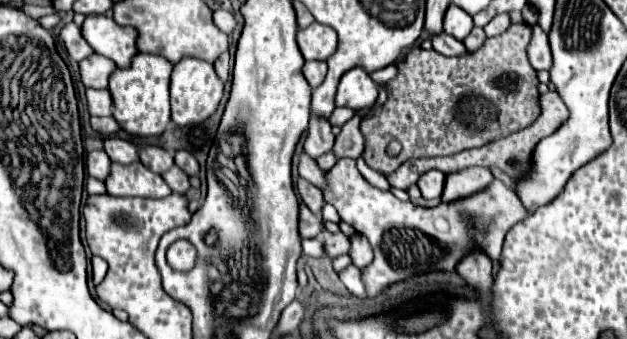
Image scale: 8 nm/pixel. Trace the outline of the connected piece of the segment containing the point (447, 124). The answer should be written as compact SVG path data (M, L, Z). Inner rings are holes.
M512 24L500 36L486 38L478 50L454 58L446 58L436 50L412 48L398 64L398 74L384 84L390 96L384 102L380 116L370 116L360 122L360 132L366 142L362 152L366 164L378 170L380 174L390 174L394 172L394 168L398 168L410 158L450 156L468 148L480 148L482 144L488 144L492 140L498 140L530 126L540 114L536 70L526 58L530 30L532 28L528 24ZM392 140L398 140L402 144L402 152L398 156L386 154L386 146Z

